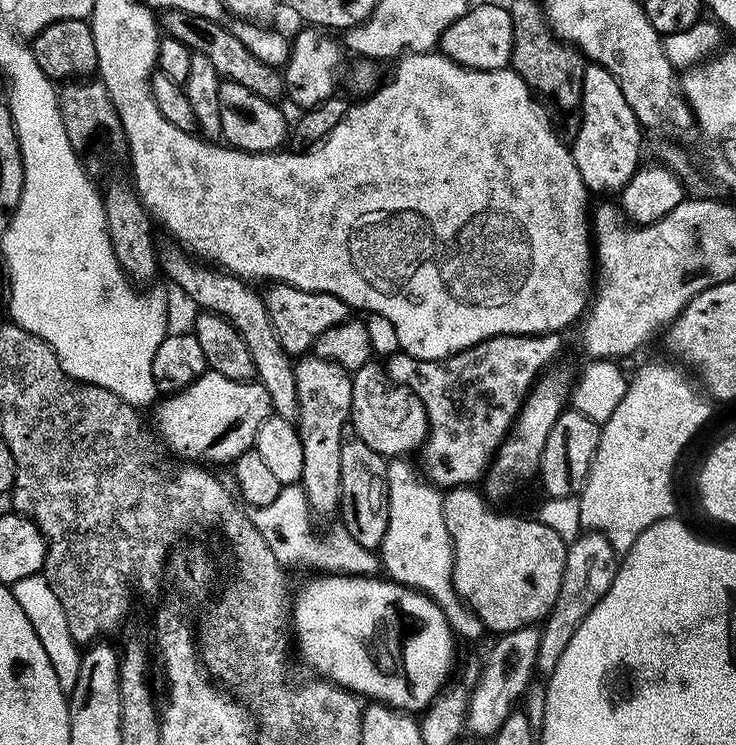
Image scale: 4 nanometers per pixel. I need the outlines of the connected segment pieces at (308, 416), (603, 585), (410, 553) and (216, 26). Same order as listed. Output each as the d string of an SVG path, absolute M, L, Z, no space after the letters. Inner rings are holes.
M305 354L295 361L296 381L298 382L298 400L300 402L300 418L298 421L300 441L304 447L304 462L299 483L305 488L313 513L319 517L337 515L340 506L340 479L342 478L342 442L346 438L345 430L351 418L352 376L348 369L340 364L330 362L315 354Z
M585 531L575 541L567 545L568 557L564 567L564 577L560 593L546 621L540 628L540 645L536 659L536 671L541 677L547 678L558 666L558 660L570 646L570 638L582 626L582 622L598 606L598 602L610 590L616 577L618 567L618 553L612 544L601 532Z
M404 458L388 460L388 526L386 538L378 549L380 563L396 583L425 592L448 610L454 601L454 589L452 539L446 528L444 509L438 506L437 489L406 461Z
M167 9L162 16L162 28L169 36L177 36L186 47L193 52L200 52L214 62L216 71L227 80L234 80L254 90L262 98L273 102L285 99L284 73L277 65L262 62L262 58L256 58L242 42L242 38L236 36L231 27L223 28L223 23L207 20L205 16L188 14L182 10Z

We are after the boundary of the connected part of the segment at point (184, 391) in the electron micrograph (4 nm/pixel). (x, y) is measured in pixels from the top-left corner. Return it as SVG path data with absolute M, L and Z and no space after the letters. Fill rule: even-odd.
M211 370L203 372L194 383L165 396L168 397L165 400L163 397L154 408L155 431L166 448L168 443L169 450L184 462L200 462L203 456L209 465L236 461L255 445L262 422L273 415L270 394L266 394L259 382L226 378L226 374Z

